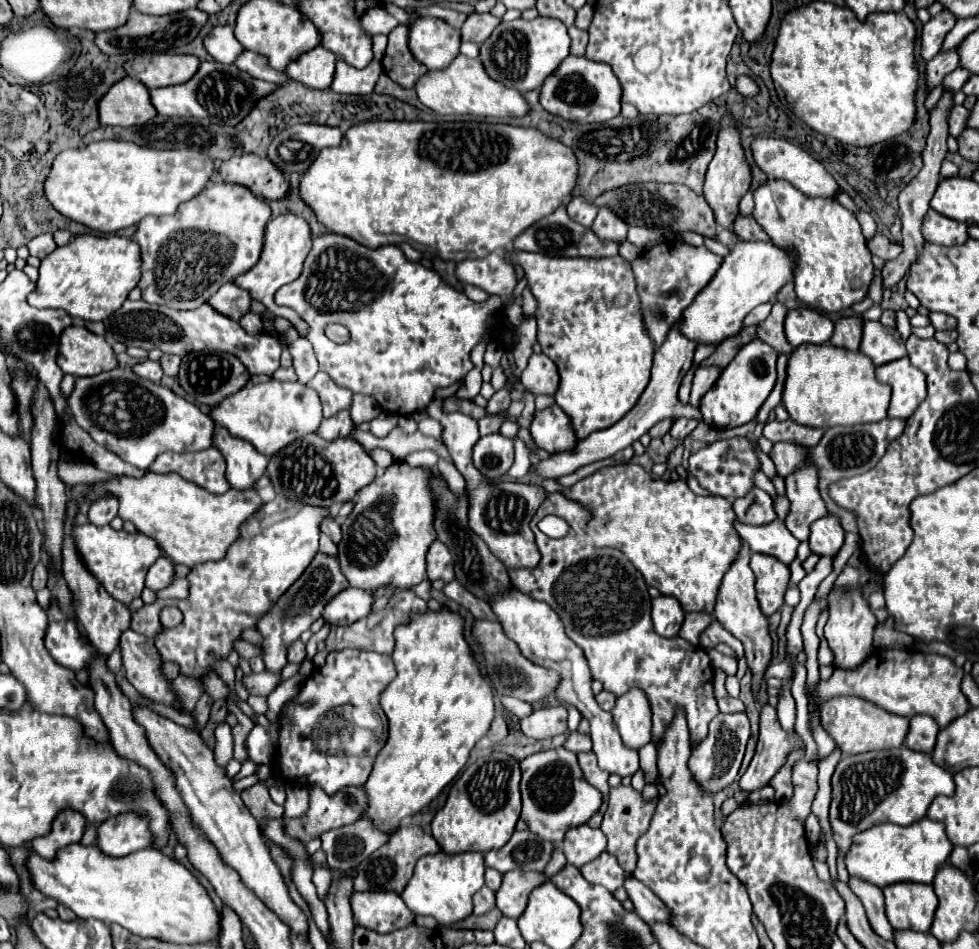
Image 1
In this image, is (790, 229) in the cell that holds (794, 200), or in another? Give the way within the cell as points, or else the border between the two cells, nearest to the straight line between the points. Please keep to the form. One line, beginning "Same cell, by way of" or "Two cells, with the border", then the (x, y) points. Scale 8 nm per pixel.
Same cell, by way of (794, 215)

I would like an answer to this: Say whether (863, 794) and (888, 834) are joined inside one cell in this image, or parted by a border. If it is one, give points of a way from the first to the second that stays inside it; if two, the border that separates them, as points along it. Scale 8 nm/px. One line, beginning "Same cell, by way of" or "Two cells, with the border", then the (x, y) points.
Two cells, with the border (851, 876), (845, 864), (845, 858), (852, 846), (853, 838), (858, 833), (863, 833), (876, 825), (887, 822), (907, 827), (927, 816)

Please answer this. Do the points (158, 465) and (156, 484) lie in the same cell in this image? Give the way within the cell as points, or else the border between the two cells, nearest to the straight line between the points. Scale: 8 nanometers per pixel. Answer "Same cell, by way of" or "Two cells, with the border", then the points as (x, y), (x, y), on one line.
Two cells, with the border (147, 471), (159, 474), (177, 473), (182, 479), (195, 483), (202, 489), (207, 489), (210, 493), (216, 495), (224, 494), (231, 488)

